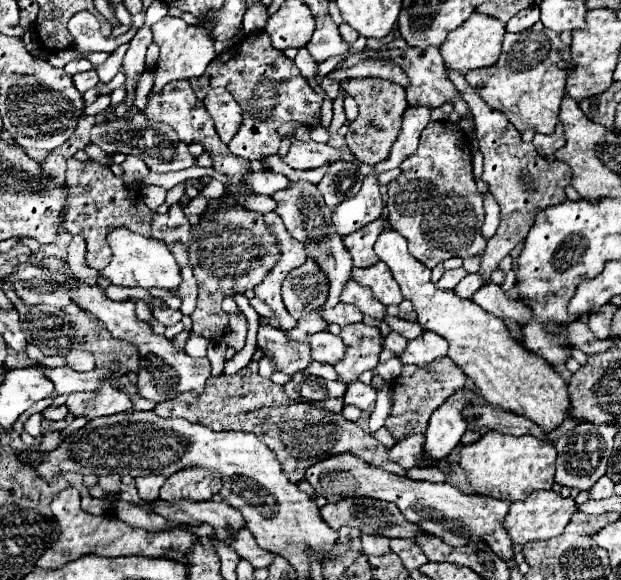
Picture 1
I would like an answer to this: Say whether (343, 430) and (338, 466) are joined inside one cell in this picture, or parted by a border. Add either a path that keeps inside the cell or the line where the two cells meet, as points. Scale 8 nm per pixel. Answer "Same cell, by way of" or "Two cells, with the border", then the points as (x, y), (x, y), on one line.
Two cells, with the border (311, 468), (314, 464), (326, 458), (344, 455), (345, 453), (357, 456), (357, 459), (362, 459), (367, 464)

